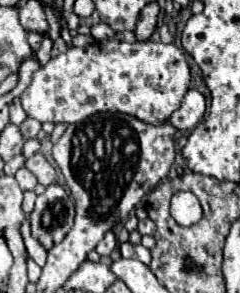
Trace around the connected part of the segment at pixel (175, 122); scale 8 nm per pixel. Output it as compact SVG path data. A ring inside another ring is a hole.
M189 89L183 103L181 103L181 109L177 109L169 123L179 129L179 131L191 131L205 115L205 97L195 91L195 89Z

